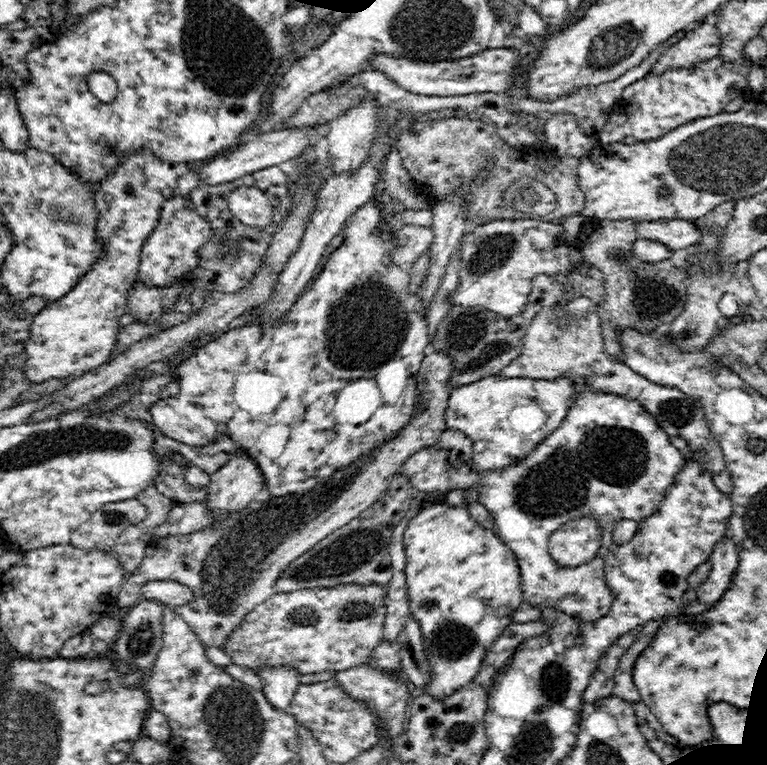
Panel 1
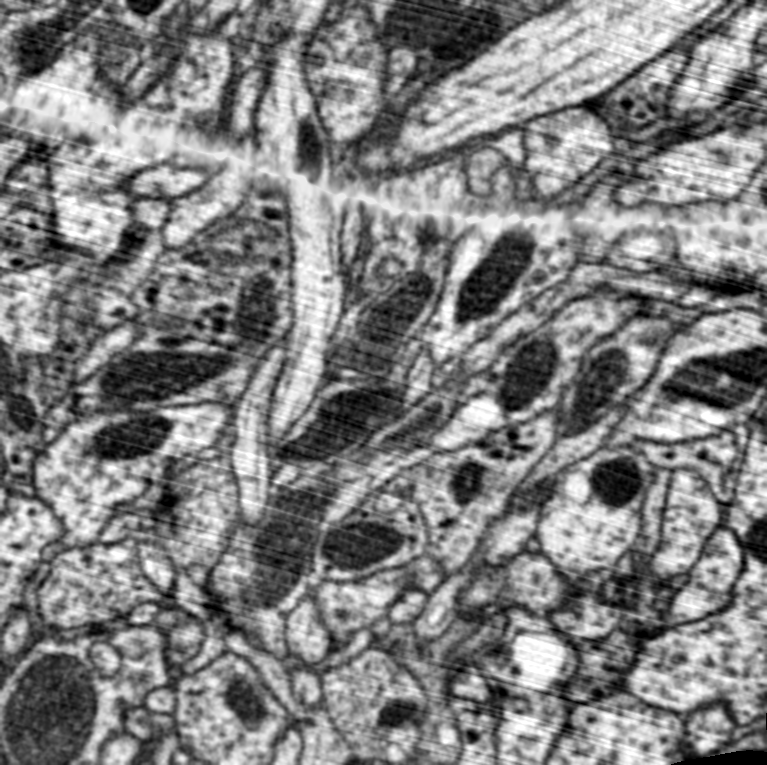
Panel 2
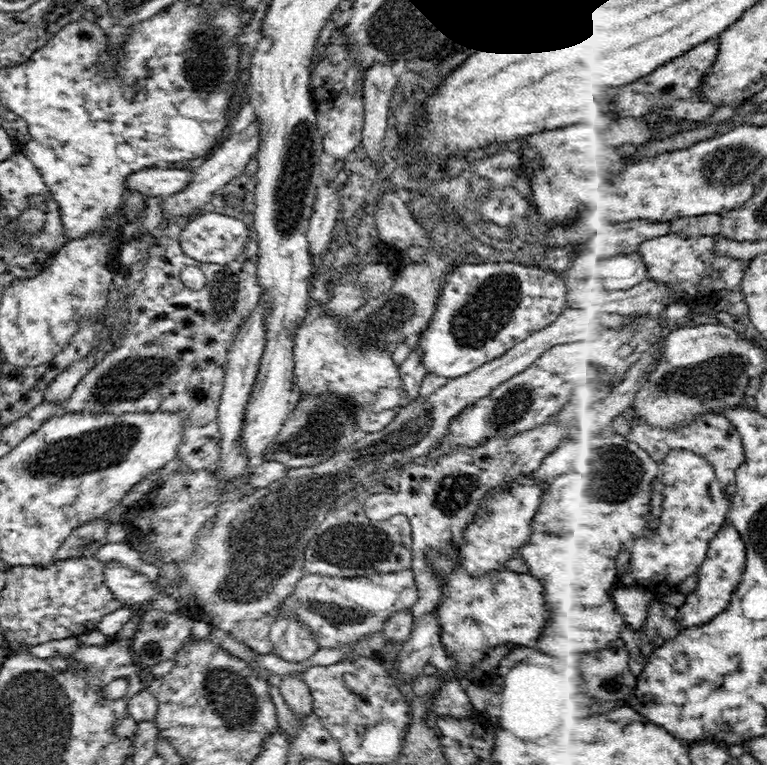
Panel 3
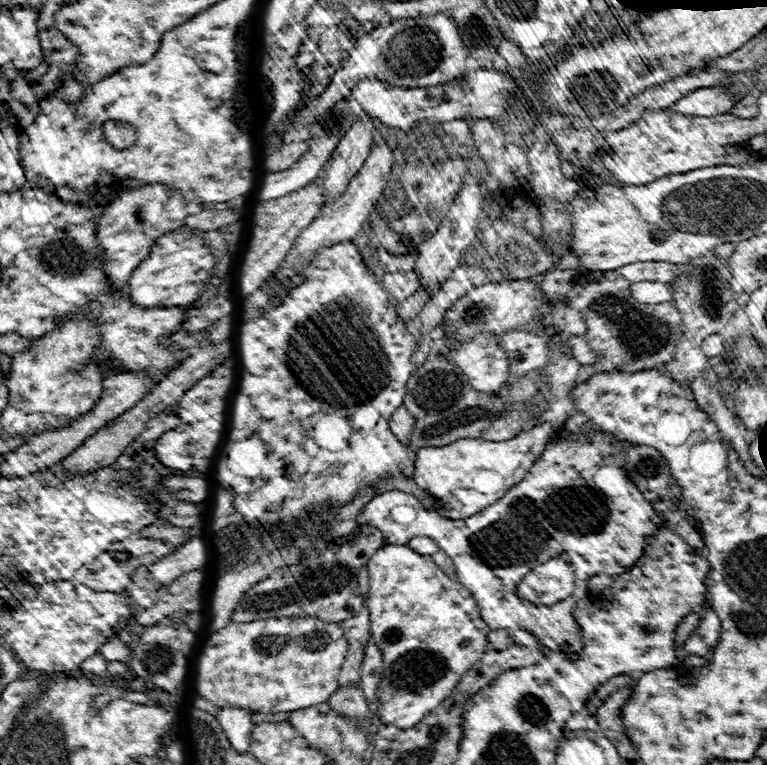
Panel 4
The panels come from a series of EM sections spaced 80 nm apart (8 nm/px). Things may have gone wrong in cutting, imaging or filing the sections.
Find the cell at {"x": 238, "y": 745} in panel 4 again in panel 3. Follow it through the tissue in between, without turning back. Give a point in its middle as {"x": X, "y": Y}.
{"x": 293, "y": 641}

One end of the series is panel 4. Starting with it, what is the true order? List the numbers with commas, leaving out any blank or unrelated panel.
4, 1, 3, 2

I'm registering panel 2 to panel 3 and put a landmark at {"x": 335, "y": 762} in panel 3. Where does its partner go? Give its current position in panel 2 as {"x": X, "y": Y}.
{"x": 346, "y": 763}

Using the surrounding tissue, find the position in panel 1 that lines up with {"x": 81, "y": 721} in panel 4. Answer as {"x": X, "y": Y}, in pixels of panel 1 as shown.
{"x": 62, "y": 714}

